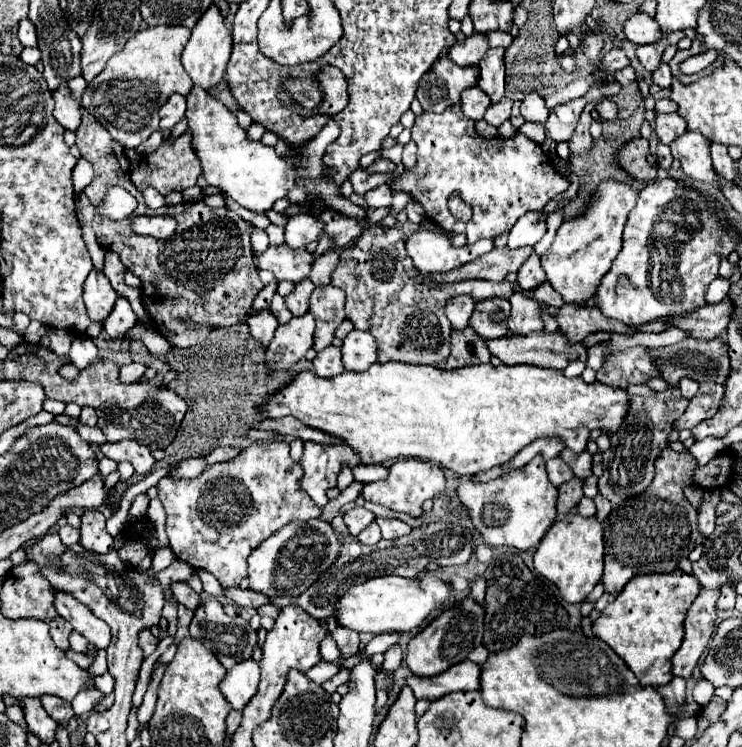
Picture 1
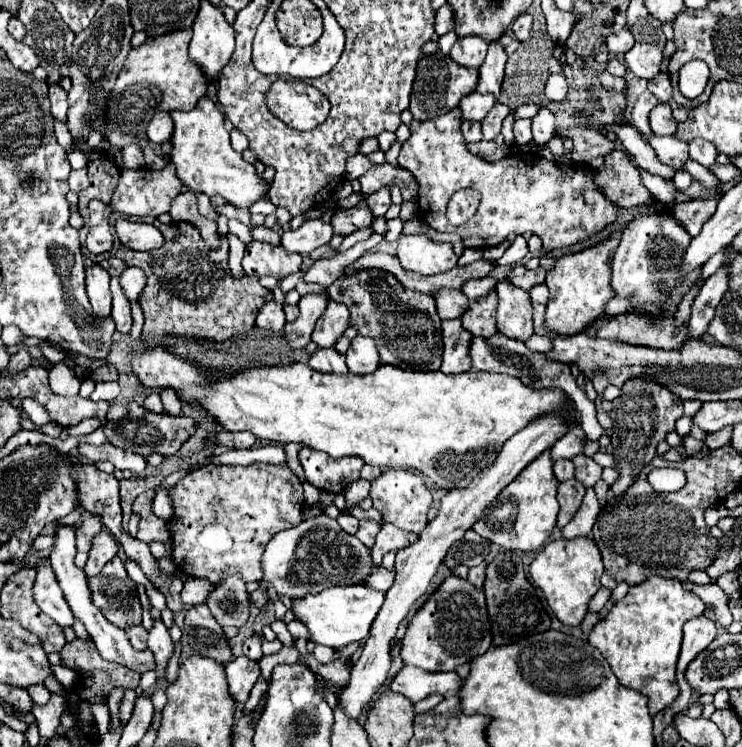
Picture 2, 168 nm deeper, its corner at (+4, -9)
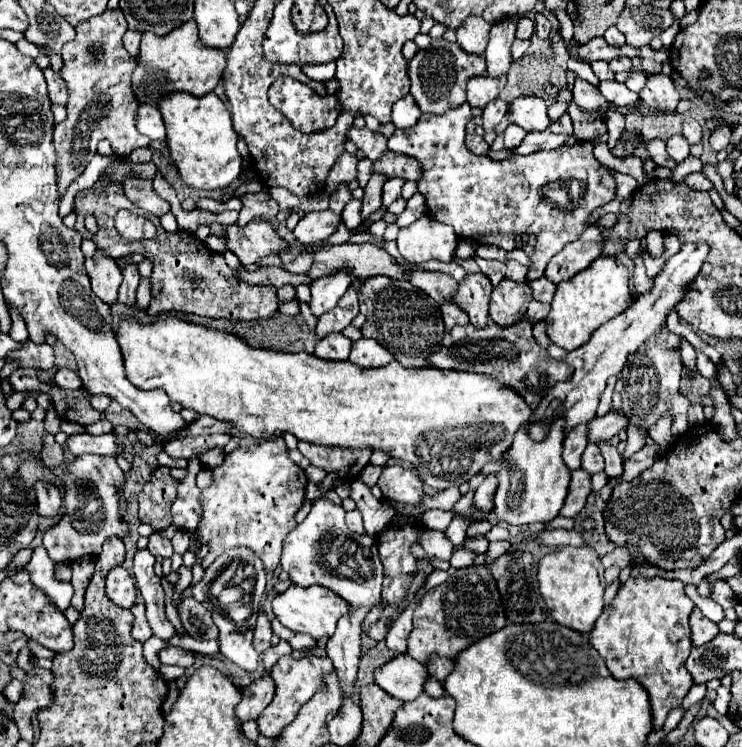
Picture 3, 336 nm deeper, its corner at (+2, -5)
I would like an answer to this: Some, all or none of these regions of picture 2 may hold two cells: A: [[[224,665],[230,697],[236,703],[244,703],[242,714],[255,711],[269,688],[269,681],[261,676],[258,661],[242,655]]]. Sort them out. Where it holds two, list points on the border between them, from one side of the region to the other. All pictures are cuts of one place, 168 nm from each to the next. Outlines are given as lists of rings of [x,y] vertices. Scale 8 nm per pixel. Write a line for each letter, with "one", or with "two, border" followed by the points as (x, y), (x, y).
A: two, border (260, 674), (249, 691), (245, 703)

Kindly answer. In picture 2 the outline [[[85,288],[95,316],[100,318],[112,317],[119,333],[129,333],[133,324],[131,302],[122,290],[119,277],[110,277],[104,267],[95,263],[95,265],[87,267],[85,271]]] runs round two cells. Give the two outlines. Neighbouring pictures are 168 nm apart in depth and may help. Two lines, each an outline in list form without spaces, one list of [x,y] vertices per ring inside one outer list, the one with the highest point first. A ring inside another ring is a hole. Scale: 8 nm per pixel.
[[[99,263],[87,267],[85,288],[95,316],[111,317],[113,296],[110,289],[111,277]]]
[[[111,277],[110,289],[113,296],[111,317],[114,320],[116,330],[119,333],[129,333],[133,324],[131,302],[122,290],[119,277]]]

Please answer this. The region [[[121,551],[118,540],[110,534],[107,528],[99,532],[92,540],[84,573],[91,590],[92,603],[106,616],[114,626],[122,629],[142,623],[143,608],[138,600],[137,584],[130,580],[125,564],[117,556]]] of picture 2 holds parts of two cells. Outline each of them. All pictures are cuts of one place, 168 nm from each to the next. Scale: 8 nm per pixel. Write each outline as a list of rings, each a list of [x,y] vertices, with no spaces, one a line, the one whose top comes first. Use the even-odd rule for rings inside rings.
[[[103,527],[103,530],[92,540],[86,567],[83,569],[87,579],[100,574],[100,571],[102,571],[106,563],[112,560],[114,556],[117,556],[120,551],[121,547],[119,546],[118,540],[110,534],[107,528]]]
[[[114,556],[100,574],[87,579],[92,603],[114,626],[122,629],[142,623],[143,612],[137,584],[130,580],[124,567],[122,560]]]

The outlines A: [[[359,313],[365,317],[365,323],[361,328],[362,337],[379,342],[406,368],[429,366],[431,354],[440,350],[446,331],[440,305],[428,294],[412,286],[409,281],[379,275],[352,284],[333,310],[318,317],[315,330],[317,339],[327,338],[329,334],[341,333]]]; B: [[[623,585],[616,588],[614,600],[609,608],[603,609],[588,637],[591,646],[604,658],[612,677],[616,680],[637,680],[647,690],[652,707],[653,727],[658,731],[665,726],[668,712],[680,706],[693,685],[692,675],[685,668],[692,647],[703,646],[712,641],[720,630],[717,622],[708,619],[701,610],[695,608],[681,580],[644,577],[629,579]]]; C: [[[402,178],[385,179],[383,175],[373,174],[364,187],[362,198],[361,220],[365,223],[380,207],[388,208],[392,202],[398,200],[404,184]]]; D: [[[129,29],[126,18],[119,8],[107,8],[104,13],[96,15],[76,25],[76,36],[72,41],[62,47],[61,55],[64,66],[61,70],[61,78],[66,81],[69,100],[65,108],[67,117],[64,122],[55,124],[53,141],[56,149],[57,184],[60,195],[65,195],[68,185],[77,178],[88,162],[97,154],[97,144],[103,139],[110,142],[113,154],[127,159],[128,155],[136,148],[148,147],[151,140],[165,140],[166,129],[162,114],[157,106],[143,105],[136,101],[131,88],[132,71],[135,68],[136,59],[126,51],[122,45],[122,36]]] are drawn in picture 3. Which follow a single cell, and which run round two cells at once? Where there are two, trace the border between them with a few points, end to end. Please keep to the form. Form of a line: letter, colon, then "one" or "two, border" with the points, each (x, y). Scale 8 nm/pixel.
A: two, border (356, 284), (355, 289), (359, 312)
B: two, border (694, 606), (688, 617), (692, 646)
C: two, border (386, 179), (381, 190), (382, 205)
D: two, border (140, 104), (136, 110), (135, 125), (150, 141)

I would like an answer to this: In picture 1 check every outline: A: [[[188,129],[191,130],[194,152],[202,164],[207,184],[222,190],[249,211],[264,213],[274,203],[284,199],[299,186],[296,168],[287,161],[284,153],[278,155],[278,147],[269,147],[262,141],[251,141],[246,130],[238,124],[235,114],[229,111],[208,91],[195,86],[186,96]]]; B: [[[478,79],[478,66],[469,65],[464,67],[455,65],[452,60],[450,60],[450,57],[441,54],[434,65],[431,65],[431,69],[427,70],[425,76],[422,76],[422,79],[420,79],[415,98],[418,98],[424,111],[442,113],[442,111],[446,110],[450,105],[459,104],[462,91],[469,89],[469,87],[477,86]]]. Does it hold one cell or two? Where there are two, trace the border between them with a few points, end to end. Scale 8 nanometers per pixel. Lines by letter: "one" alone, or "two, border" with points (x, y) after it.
A: one
B: one

